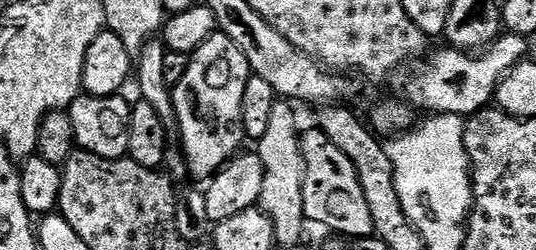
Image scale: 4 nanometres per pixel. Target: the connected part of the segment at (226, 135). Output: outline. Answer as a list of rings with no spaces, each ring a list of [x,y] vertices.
[[[221,32],[190,54],[190,59],[185,76],[173,86],[171,95],[179,124],[177,136],[183,140],[181,148],[190,176],[210,179],[240,152],[239,144],[245,141],[241,109],[247,81],[253,74],[241,47]]]

